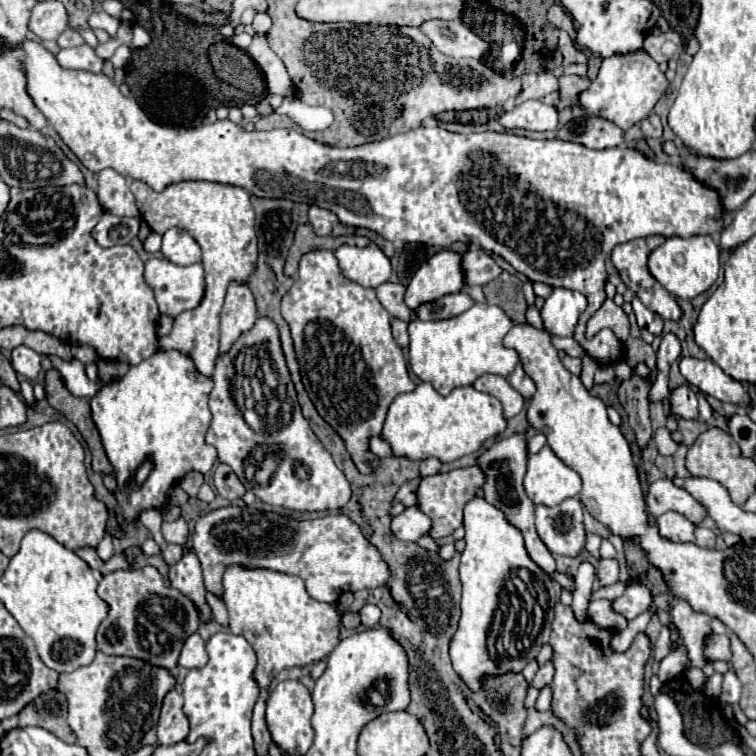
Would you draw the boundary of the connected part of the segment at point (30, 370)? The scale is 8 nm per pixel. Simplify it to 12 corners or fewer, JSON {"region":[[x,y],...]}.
{"region":[[28,346],[12,350],[12,366],[34,380],[42,356]]}

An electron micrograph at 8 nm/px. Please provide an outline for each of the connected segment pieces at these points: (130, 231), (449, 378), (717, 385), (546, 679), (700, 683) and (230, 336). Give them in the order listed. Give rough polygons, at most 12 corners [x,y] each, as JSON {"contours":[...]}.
{"contours":[[[106,212],[92,230],[100,246],[130,244],[140,218]],[[500,306],[412,320],[410,368],[448,396],[518,364]],[[682,358],[688,384],[738,406],[752,400],[742,382],[710,358]],[[552,662],[538,670],[532,686],[542,690],[552,682]],[[688,668],[686,678],[696,690],[704,690],[700,668]],[[232,282],[220,314],[220,354],[256,322],[246,284]]]}

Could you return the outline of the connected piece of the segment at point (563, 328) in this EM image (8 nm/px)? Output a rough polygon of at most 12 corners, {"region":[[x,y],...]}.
{"region":[[554,288],[540,310],[554,336],[574,336],[588,300]]}

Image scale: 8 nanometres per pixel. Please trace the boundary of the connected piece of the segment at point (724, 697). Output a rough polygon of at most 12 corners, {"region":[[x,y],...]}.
{"region":[[732,670],[724,674],[720,700],[736,704],[742,684]]}

